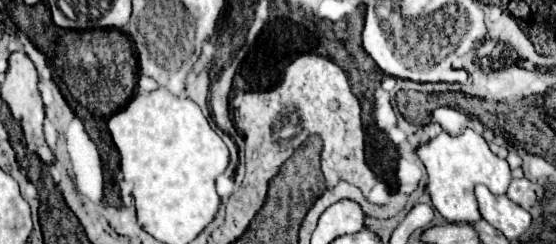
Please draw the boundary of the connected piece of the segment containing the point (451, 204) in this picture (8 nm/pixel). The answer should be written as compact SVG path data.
M464 129L460 135L450 135L442 131L438 137L418 145L416 155L426 167L428 183L426 189L430 193L432 205L440 211L440 215L450 223L472 223L480 219L478 205L474 199L474 185L486 185L494 195L506 193L510 185L510 167L506 159L496 157L484 137L474 129Z

